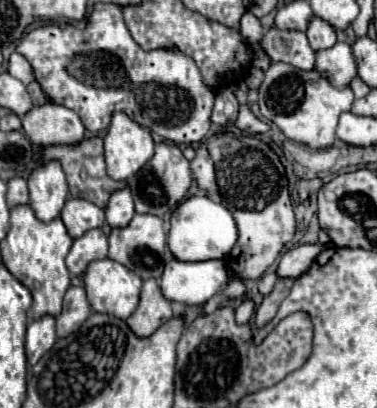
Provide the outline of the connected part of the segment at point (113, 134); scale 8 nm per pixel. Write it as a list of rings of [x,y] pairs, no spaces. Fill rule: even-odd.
[[[114,113],[104,137],[106,169],[112,179],[132,177],[154,155],[148,129],[134,123],[126,113]]]

